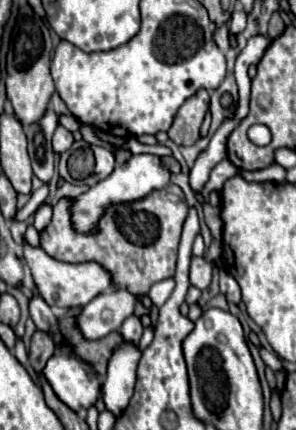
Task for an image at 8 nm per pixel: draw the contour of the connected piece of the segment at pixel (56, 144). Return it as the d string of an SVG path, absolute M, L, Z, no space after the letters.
M58 126L56 132L54 132L54 138L52 138L52 150L54 150L54 154L66 152L72 146L72 142L74 142L72 134L64 126Z

